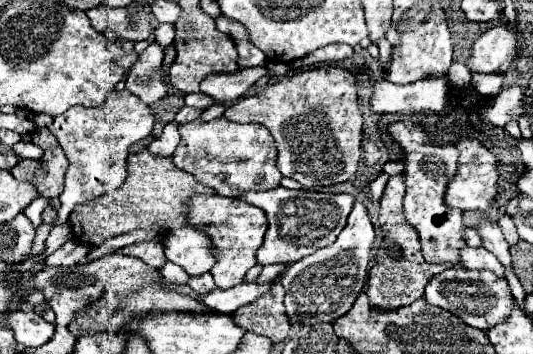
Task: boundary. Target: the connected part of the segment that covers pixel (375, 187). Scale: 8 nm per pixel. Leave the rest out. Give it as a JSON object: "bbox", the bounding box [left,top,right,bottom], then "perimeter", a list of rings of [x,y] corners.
{"bbox":[370,171,390,201],"perimeter":[[[382,171],[382,175],[380,175],[376,181],[372,181],[372,183],[370,183],[370,193],[372,193],[372,195],[370,195],[370,199],[372,199],[372,201],[378,201],[378,199],[382,197],[382,191],[384,191],[384,187],[386,187],[388,179],[390,179],[390,175]]]}

